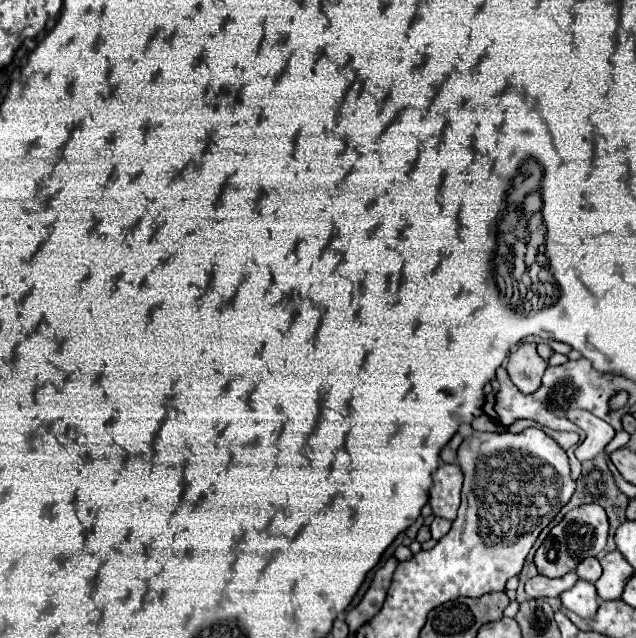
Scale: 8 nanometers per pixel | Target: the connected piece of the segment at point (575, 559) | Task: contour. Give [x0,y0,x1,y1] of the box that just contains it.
[534,504,608,578]

